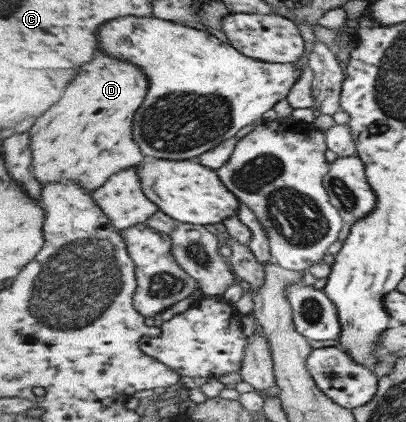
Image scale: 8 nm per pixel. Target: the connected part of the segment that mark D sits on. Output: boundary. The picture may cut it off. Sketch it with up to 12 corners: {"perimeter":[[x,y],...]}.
{"perimeter":[[102,53],[30,131],[40,183],[94,192],[146,157],[138,67]]}

